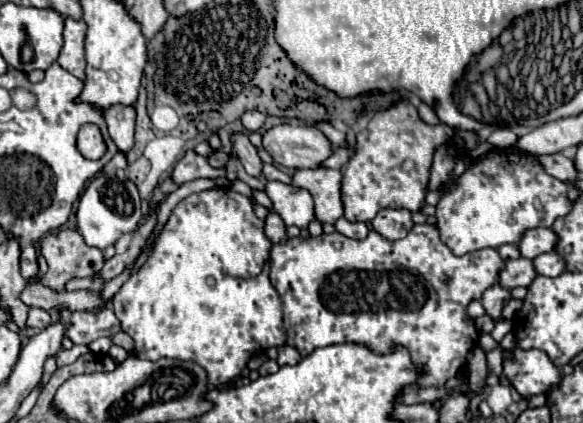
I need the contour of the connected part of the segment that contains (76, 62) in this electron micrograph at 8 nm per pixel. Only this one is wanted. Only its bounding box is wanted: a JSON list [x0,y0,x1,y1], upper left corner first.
[58,18,86,80]

